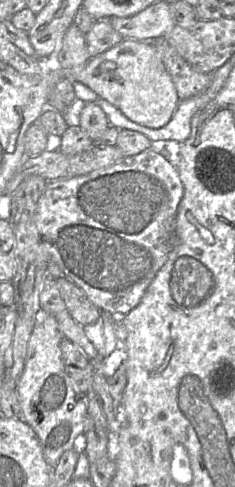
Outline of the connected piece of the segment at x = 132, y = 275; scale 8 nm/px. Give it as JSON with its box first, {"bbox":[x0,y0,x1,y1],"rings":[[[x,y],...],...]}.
{"bbox":[34,148,183,315],"rings":[[[150,148],[86,175],[48,180],[34,213],[46,261],[55,263],[100,311],[126,315],[139,305],[177,243],[176,222],[183,194],[177,168]]]}

